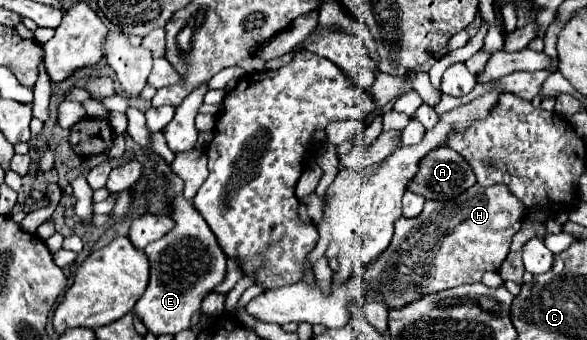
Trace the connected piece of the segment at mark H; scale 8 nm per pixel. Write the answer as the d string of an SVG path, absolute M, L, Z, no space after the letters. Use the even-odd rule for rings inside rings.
M475 184L467 192L457 196L455 200L427 202L419 216L399 218L395 222L393 242L379 256L379 260L375 260L363 270L361 268L357 270L359 272L357 278L361 278L361 284L365 290L363 300L383 300L389 306L403 306L425 294L455 288L465 282L481 282L483 272L501 268L503 260L509 254L511 238L519 232L525 214L527 212L523 202L517 196L513 196L507 188L503 188L503 184L495 184L489 188Z

